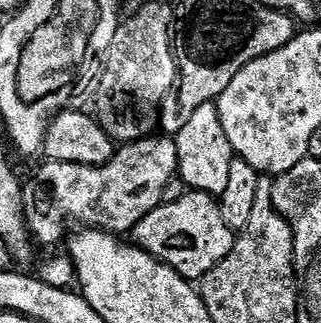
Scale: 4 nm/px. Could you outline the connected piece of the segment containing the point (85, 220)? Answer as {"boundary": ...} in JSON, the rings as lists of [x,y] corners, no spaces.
{"boundary":[[[149,136],[121,145],[102,166],[45,161],[45,166],[24,186],[24,215],[28,230],[41,247],[63,243],[64,225],[73,218],[84,228],[127,235],[154,208],[162,204],[163,193],[177,177],[178,148],[168,136]]]}

